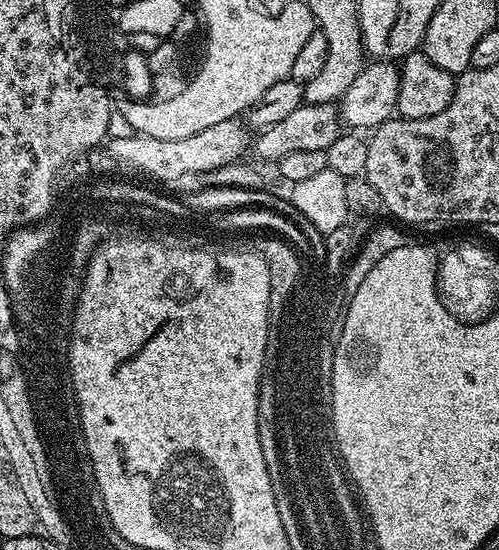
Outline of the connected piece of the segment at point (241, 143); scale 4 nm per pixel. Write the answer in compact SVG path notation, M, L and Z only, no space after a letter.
M237 118L214 123L211 127L185 139L150 139L135 135L128 139L111 139L108 153L124 169L149 177L149 182L176 181L186 175L208 173L237 162L248 141L245 124Z

